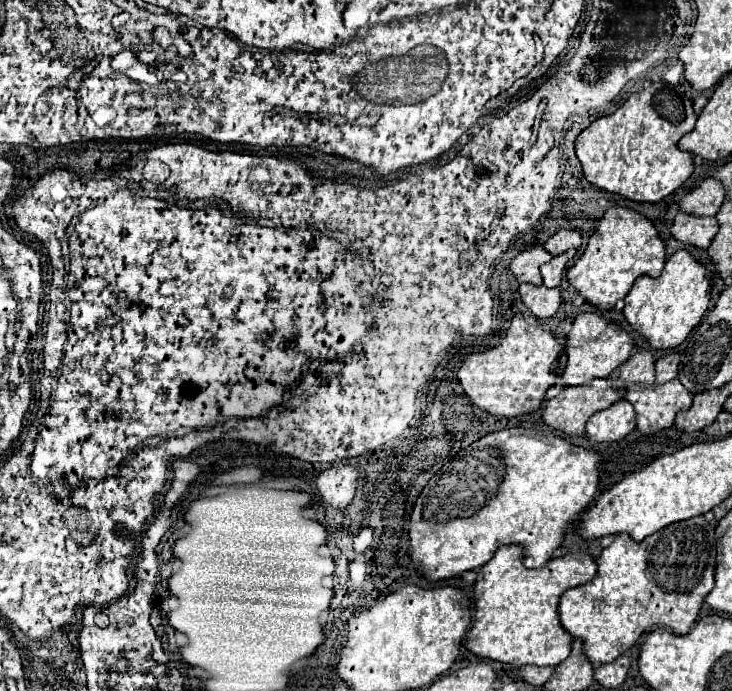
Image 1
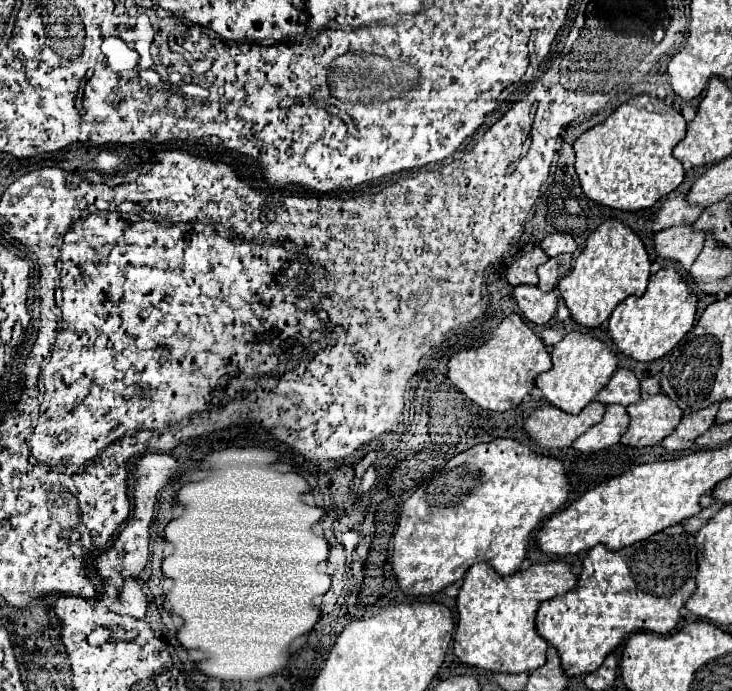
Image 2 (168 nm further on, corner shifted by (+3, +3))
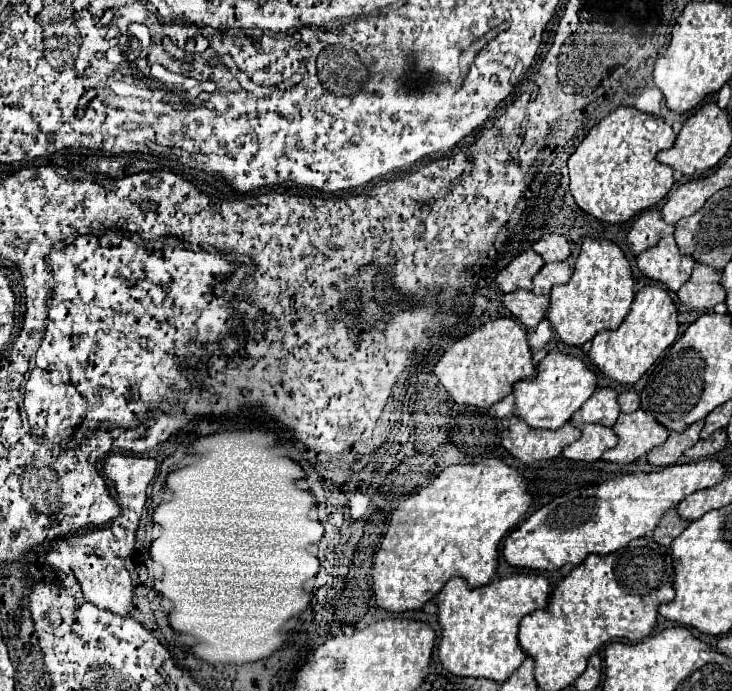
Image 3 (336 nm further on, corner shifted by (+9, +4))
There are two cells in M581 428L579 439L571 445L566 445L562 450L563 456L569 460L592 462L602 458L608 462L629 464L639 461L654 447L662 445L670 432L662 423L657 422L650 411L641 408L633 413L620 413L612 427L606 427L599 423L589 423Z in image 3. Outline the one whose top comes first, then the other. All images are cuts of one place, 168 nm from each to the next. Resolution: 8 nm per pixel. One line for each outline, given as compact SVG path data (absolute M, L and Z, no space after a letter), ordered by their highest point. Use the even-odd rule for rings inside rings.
M641 408L633 413L620 413L612 428L619 437L619 443L605 451L602 459L622 464L639 461L654 447L662 445L670 432L650 411Z
M589 423L581 427L577 441L566 445L562 450L565 458L573 461L592 462L602 458L603 453L619 443L619 437L612 427L599 423Z

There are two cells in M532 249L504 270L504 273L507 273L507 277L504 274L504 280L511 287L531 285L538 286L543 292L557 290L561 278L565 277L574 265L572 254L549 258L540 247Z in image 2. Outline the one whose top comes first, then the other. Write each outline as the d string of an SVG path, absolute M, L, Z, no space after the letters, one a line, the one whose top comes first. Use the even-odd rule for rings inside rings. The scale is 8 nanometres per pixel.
M540 247L532 249L524 256L516 259L511 266L504 270L504 273L507 273L507 277L504 274L504 280L511 287L517 287L519 285L537 286L537 267L545 264L549 256Z
M566 253L548 258L545 264L537 267L537 286L540 290L543 290L543 292L557 290L561 278L565 277L571 271L572 265L574 265L571 255Z

